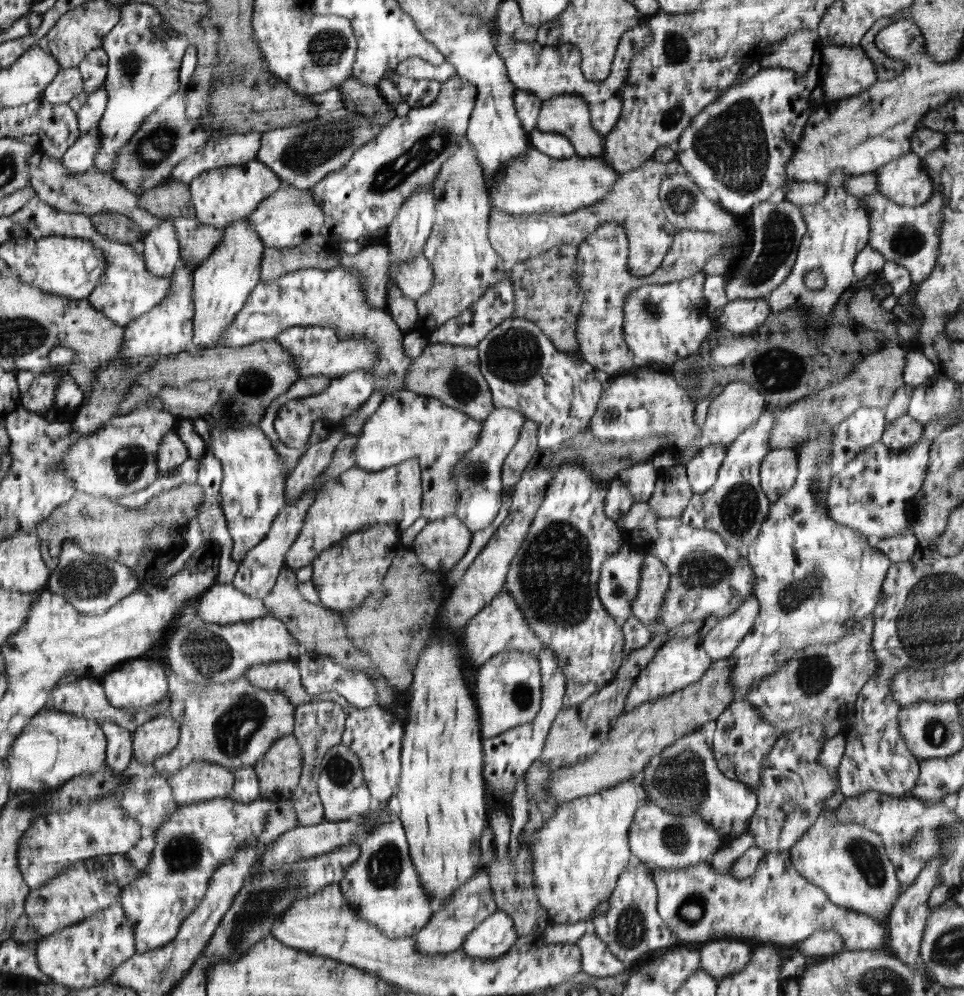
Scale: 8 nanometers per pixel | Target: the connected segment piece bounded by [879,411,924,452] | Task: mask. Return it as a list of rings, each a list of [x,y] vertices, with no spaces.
[[[905,411],[901,417],[892,420],[885,427],[879,441],[891,452],[900,452],[915,444],[923,434],[923,429],[923,426],[911,419]]]

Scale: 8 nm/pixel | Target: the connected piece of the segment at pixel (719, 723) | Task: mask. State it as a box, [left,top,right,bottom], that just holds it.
[711,701,778,792]

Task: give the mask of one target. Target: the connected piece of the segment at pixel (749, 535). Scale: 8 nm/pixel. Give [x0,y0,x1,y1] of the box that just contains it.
[678,407,780,549]

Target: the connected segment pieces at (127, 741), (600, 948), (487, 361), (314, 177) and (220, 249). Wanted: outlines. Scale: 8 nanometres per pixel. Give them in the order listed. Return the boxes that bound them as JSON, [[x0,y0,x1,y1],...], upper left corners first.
[[99,722,132,774],[576,928,631,979],[476,316,607,450],[254,108,380,190],[191,217,265,349]]

